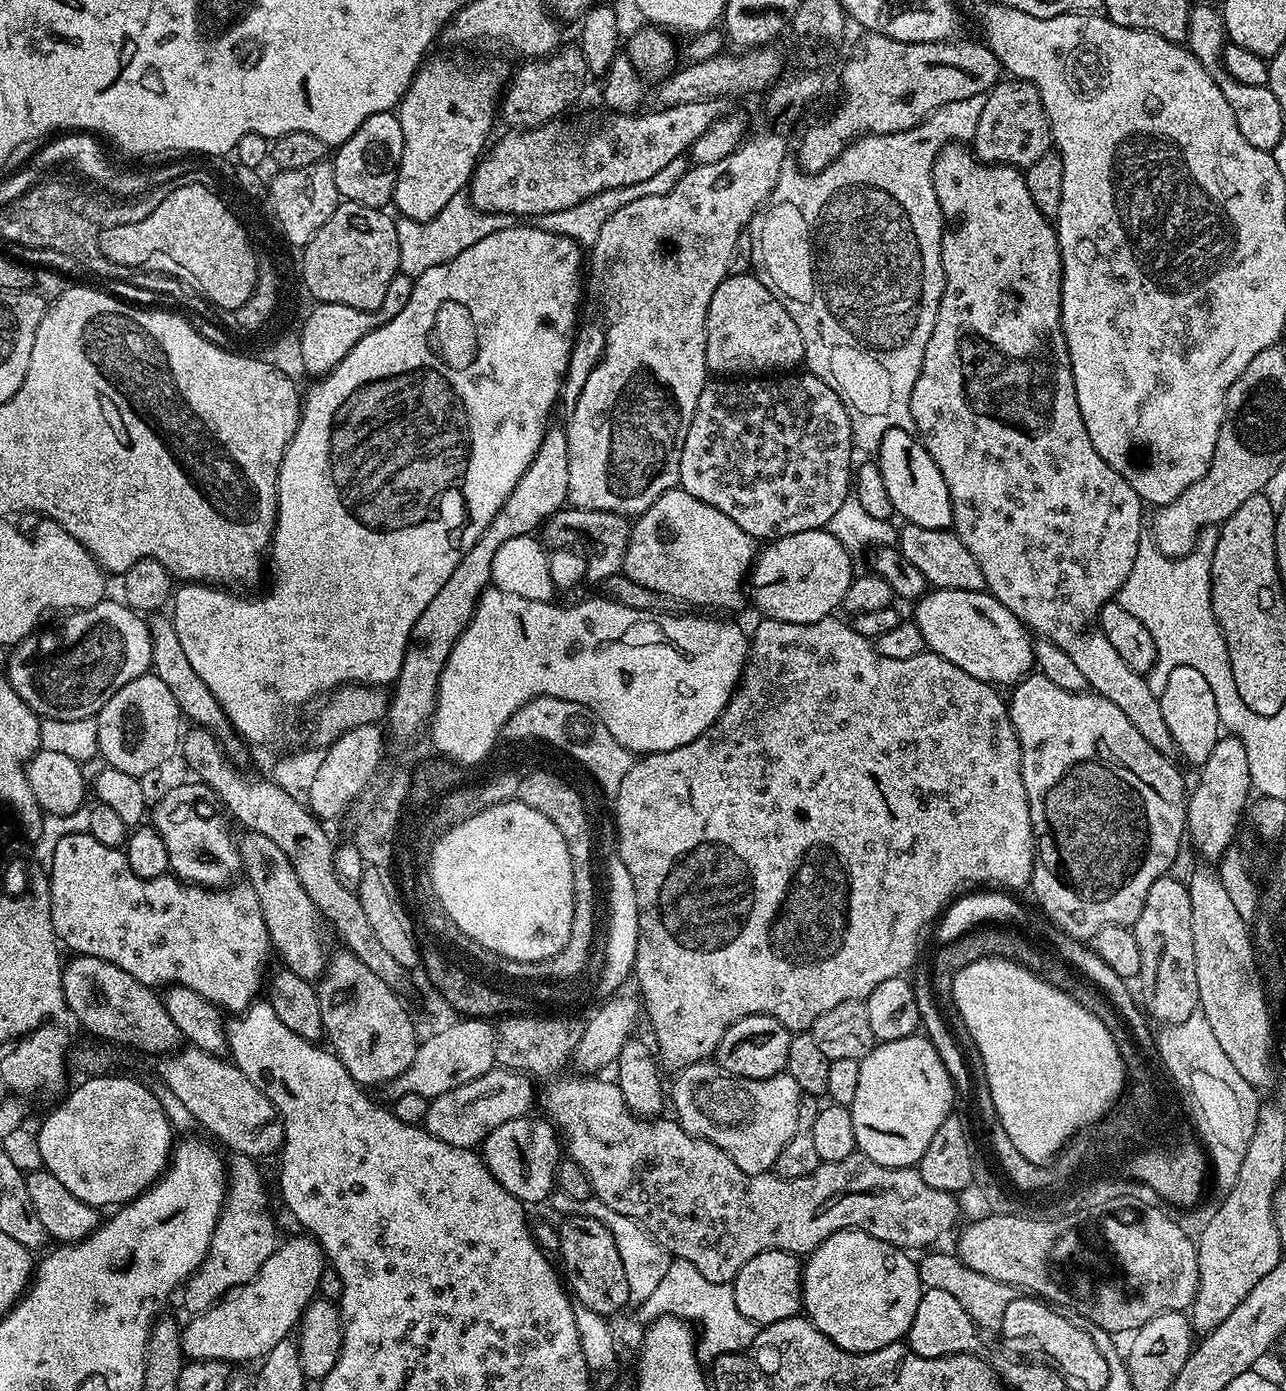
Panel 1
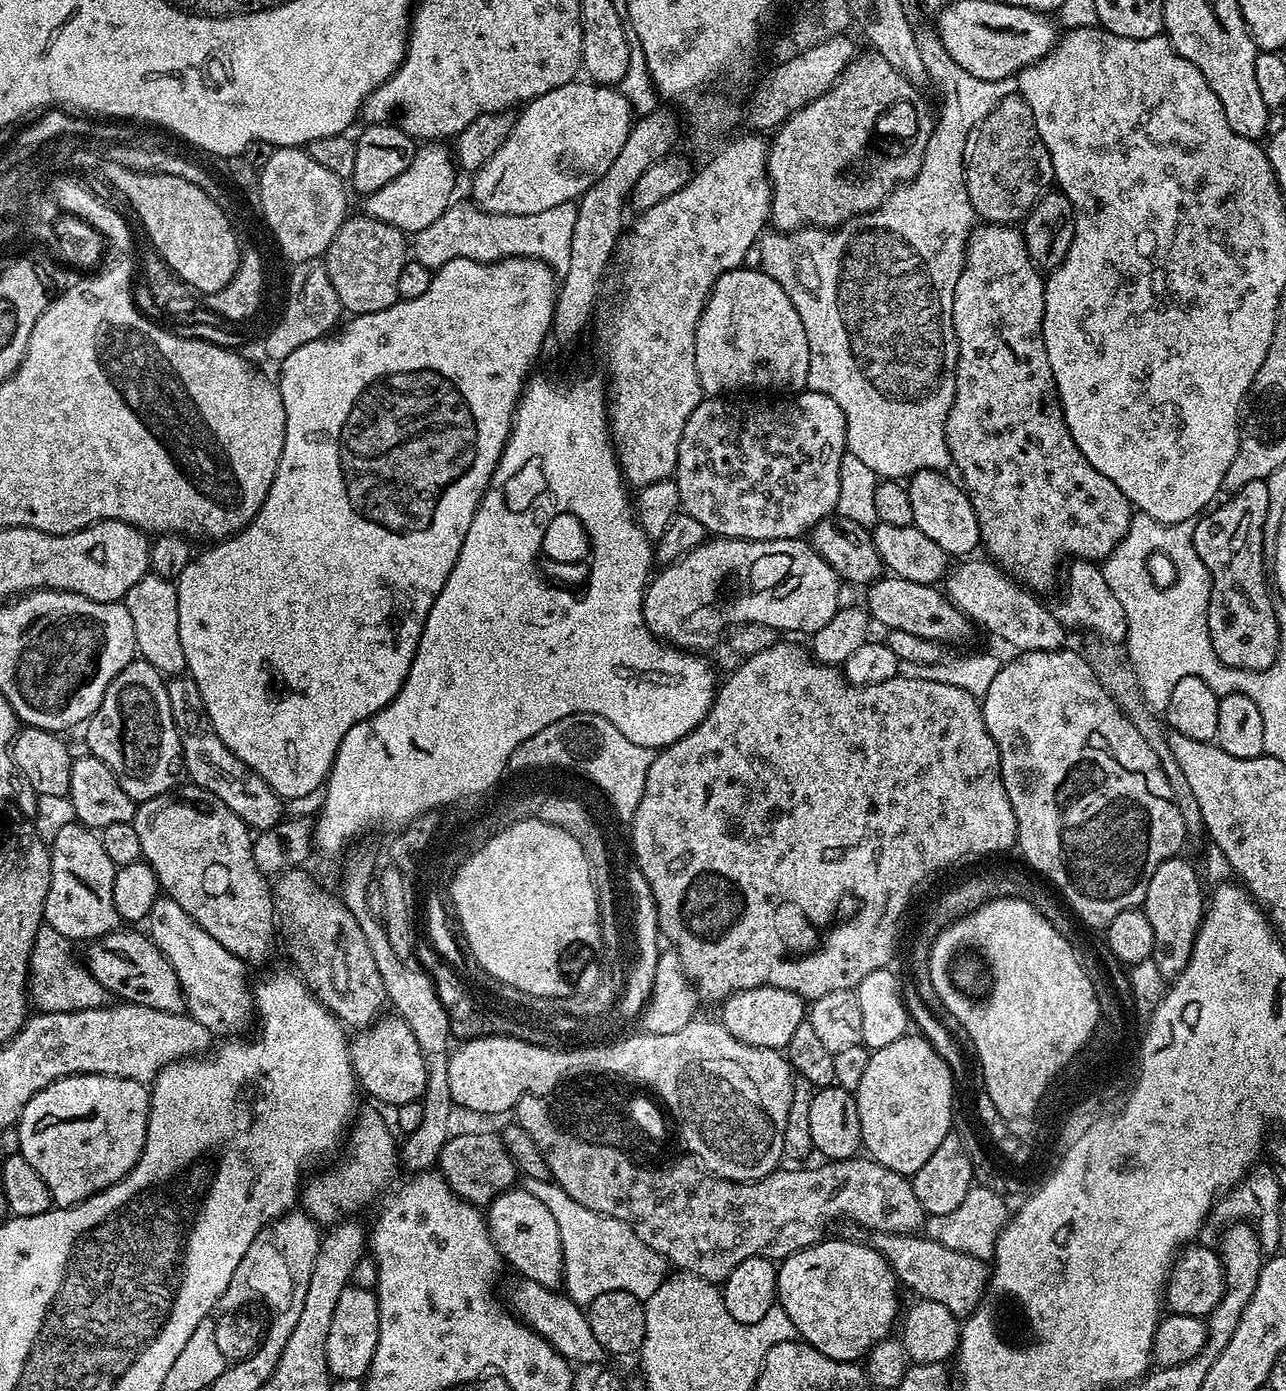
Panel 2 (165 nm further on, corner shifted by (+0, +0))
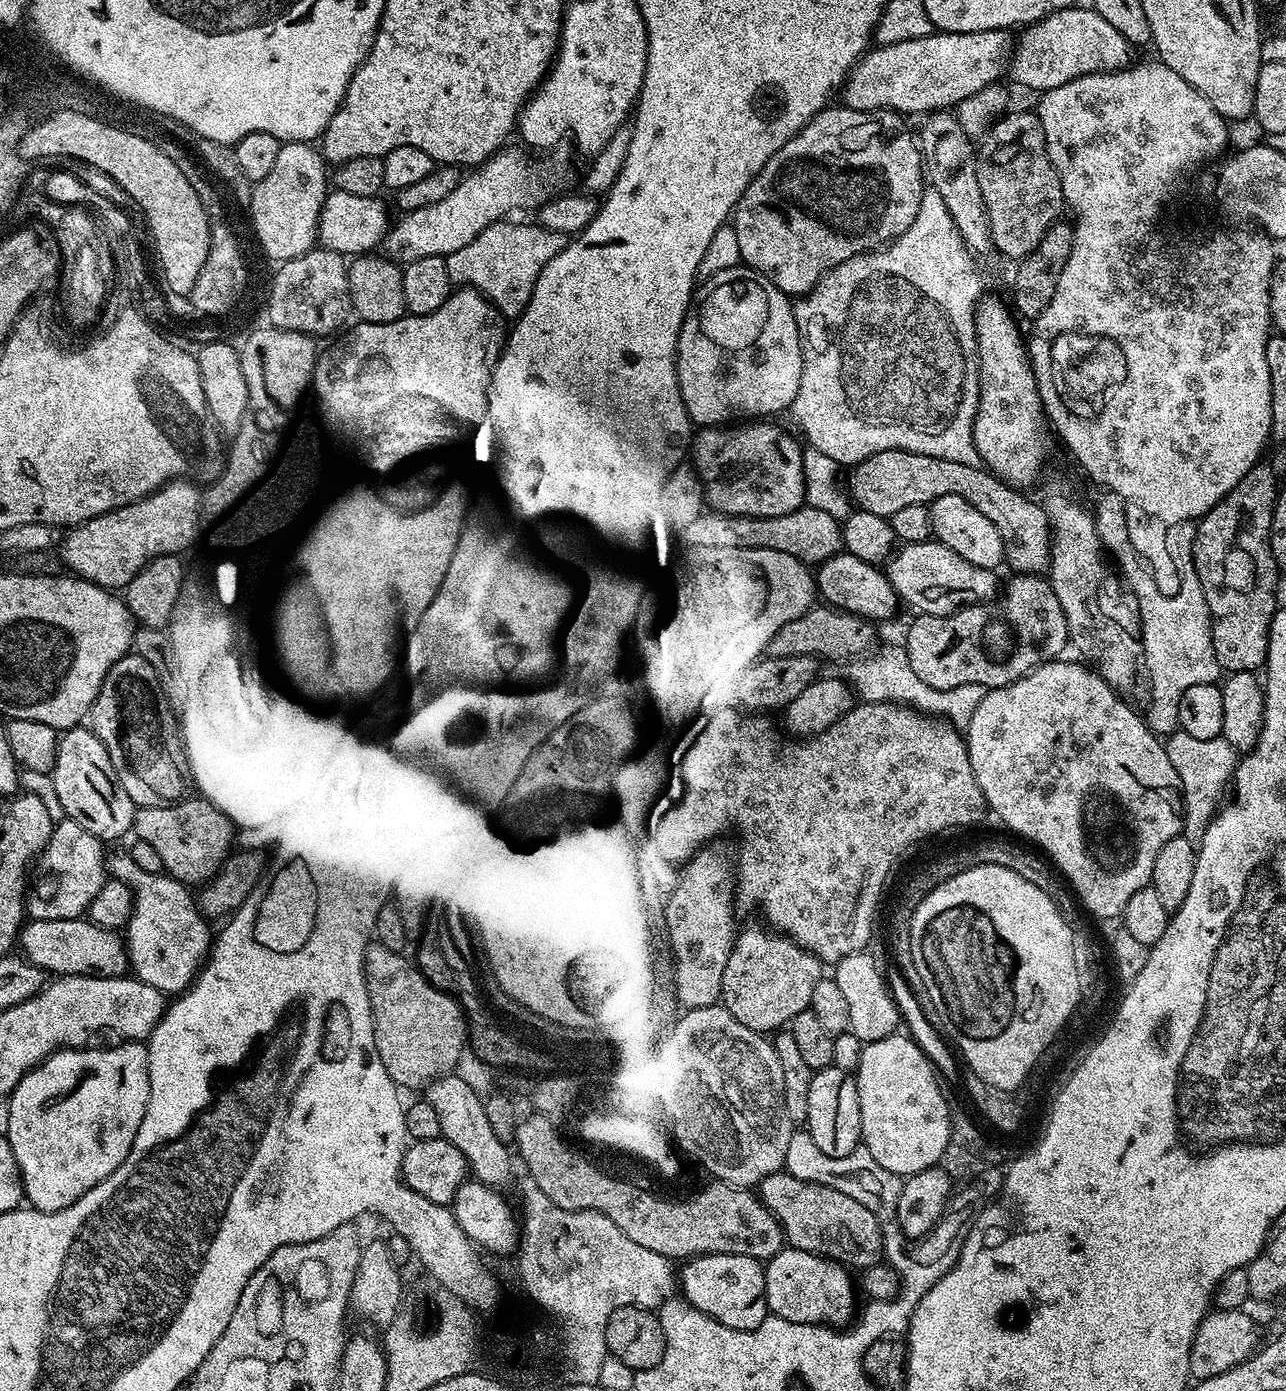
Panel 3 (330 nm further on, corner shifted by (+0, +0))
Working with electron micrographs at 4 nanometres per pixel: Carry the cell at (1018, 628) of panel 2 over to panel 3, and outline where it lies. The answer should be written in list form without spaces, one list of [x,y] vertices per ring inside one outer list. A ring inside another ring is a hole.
[[[933,538],[921,544],[905,544],[887,561],[888,581],[892,583],[897,597],[913,604],[917,613],[925,616],[948,616],[959,608],[969,608],[971,604],[983,604],[997,595],[997,573],[990,568],[974,566],[966,562],[962,554],[954,554],[950,546]]]

